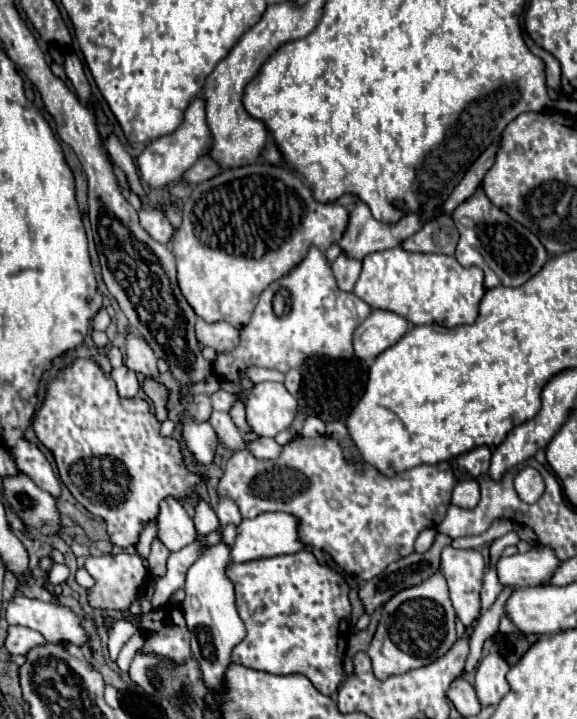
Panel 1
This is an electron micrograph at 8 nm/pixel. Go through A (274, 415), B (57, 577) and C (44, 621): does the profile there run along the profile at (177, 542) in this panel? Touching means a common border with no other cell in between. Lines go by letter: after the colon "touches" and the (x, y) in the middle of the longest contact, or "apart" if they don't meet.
A: apart
B: apart
C: apart

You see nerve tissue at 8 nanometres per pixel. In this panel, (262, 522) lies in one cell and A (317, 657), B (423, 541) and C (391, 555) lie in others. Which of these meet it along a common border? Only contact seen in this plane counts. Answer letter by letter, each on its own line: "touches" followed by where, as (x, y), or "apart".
A: touches (267, 556)
B: apart
C: touches (285, 512)

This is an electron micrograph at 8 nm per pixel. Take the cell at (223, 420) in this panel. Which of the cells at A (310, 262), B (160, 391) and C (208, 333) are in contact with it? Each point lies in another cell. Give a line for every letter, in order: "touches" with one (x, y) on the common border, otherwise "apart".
A: touches (233, 423)
B: apart
C: apart

